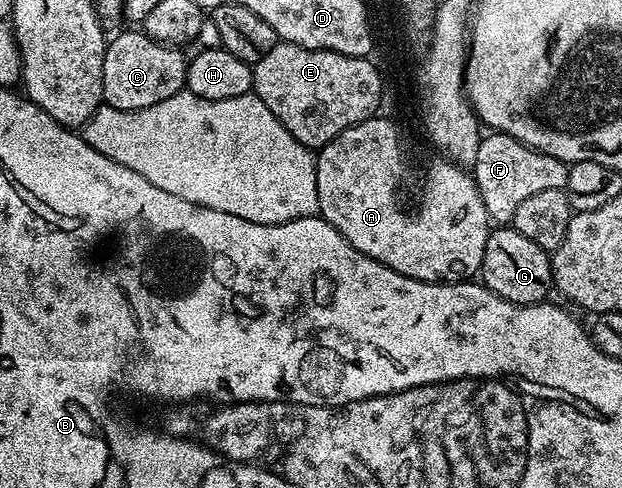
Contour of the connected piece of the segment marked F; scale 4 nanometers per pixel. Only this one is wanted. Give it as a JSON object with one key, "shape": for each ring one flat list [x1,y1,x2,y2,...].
{"shape":[[492,131,484,135,477,150,473,175,477,190,481,194,481,202,485,202,488,221,499,226,510,225,513,214,517,214,517,206,521,206,525,198,530,198,540,190,566,189,568,167,565,162,549,154,526,148,504,132]]}

